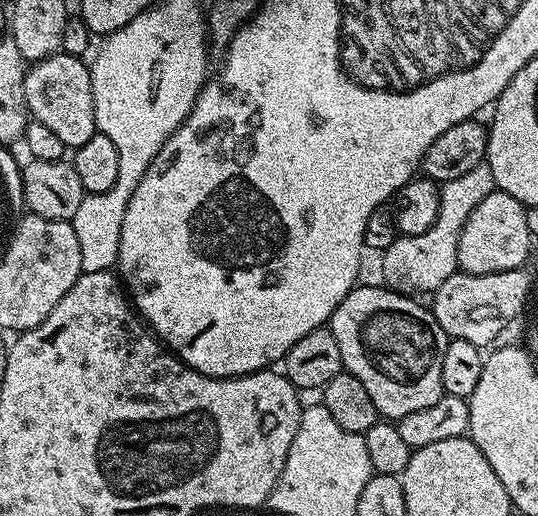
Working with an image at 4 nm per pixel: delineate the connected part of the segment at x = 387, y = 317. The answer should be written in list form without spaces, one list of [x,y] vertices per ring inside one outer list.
[[[355,285],[348,293],[348,297],[344,297],[344,301],[340,301],[340,305],[336,305],[336,309],[332,313],[328,324],[332,337],[336,337],[336,346],[340,349],[340,357],[342,358],[342,366],[344,371],[352,374],[357,380],[364,385],[365,391],[372,399],[379,416],[386,421],[397,421],[408,417],[408,413],[416,413],[416,409],[428,409],[428,405],[436,405],[436,401],[440,401],[440,397],[444,394],[442,382],[440,381],[440,365],[444,365],[444,349],[448,342],[448,337],[444,333],[444,329],[440,329],[440,325],[436,321],[433,310],[429,306],[421,307],[417,303],[417,298],[411,297],[406,293],[391,291],[385,285],[377,285],[378,287],[362,287],[363,285]]]

